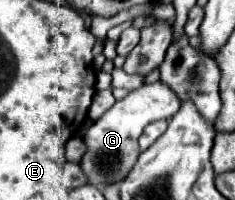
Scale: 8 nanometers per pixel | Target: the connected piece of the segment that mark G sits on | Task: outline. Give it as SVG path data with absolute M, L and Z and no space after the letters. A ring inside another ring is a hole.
M156 80L152 84L142 84L140 88L132 90L126 98L118 100L102 118L98 118L86 132L84 142L88 146L80 166L86 170L86 176L90 178L90 184L110 184L110 182L122 182L134 166L140 148L138 138L144 132L144 128L156 120L168 120L178 112L180 98L170 90L168 84L162 80Z

